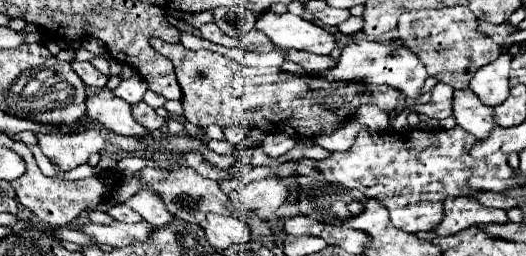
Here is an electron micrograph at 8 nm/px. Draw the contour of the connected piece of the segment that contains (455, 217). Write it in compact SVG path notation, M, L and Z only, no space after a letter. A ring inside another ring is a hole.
M448 197L444 201L444 217L436 227L438 235L454 235L472 225L486 223L508 223L504 209L482 207L472 197Z

